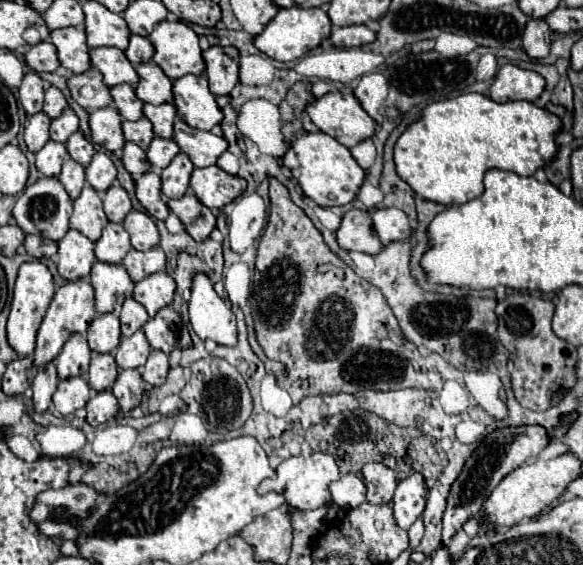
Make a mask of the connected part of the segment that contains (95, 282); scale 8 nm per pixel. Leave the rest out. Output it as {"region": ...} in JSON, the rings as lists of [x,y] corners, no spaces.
{"region":[[[96,262],[92,266],[90,284],[96,294],[96,312],[118,312],[122,302],[132,296],[134,282],[130,280],[126,268],[122,264],[104,264]]]}

